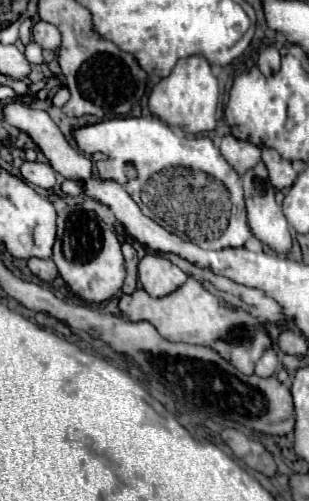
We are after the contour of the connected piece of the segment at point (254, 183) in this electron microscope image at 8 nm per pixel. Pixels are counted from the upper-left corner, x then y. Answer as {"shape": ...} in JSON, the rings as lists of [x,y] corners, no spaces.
{"shape":[[[258,163],[244,175],[244,197],[248,225],[254,237],[276,253],[288,253],[292,249],[292,235],[286,217],[274,199],[264,163]]]}

